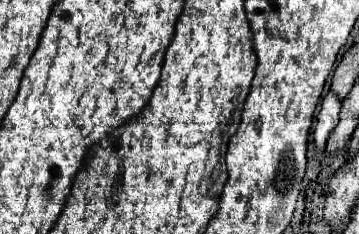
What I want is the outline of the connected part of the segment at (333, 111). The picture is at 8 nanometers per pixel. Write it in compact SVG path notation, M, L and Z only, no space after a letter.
M329 92L321 102L321 112L319 112L317 124L315 124L315 144L317 144L317 148L325 148L325 142L329 138L331 130L337 126L339 110L341 110L341 100L333 92Z

